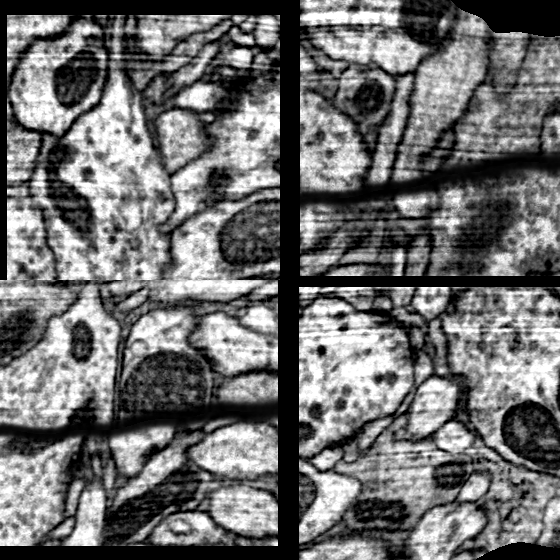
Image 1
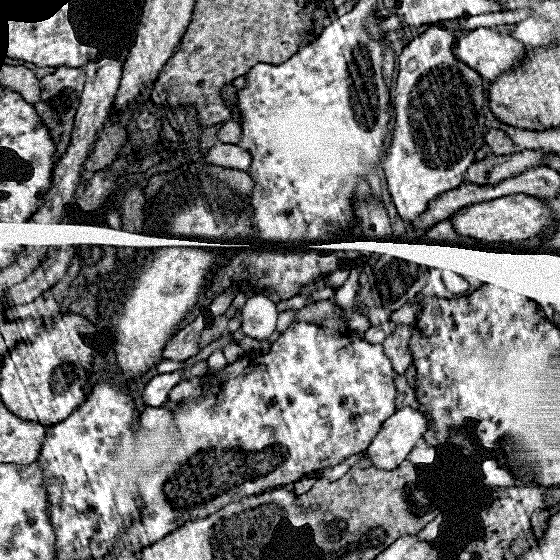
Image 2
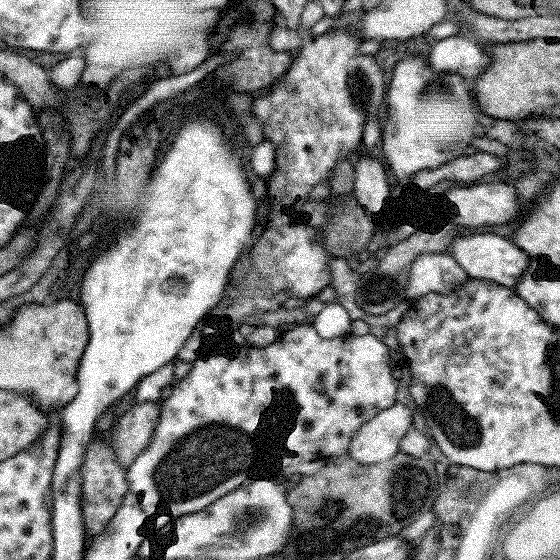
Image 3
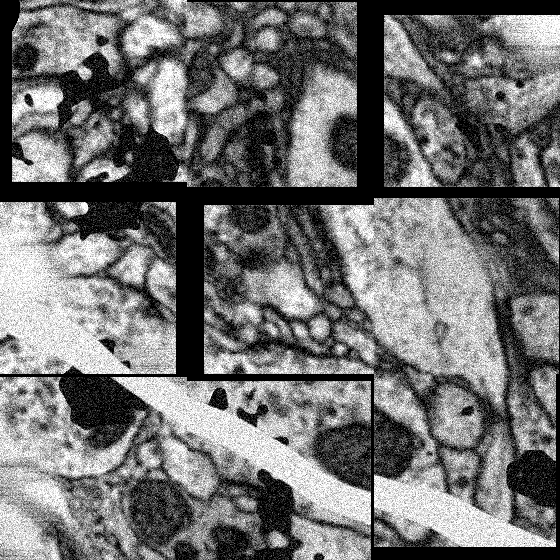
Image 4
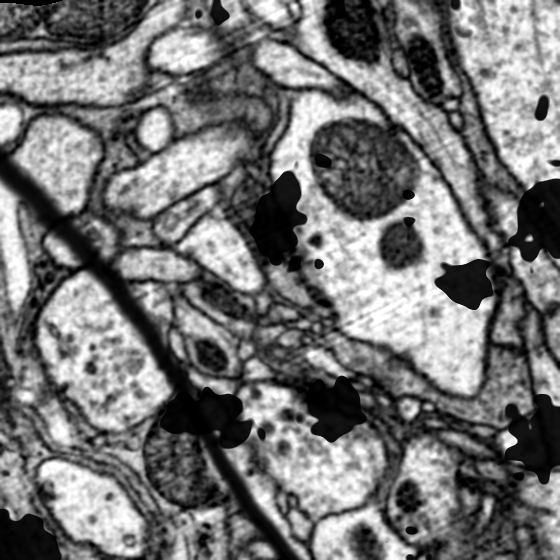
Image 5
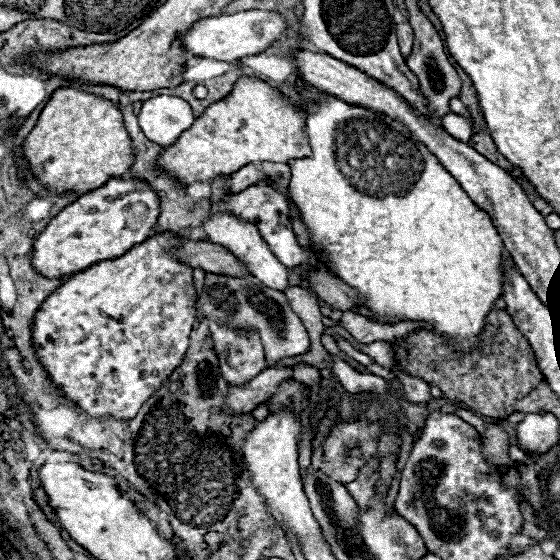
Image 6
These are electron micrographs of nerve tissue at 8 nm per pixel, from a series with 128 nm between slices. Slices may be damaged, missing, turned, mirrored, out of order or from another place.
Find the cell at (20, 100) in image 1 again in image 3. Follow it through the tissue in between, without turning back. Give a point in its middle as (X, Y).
(37, 353)

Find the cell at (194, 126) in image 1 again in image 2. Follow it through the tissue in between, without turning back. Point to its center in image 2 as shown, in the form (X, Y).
(156, 432)

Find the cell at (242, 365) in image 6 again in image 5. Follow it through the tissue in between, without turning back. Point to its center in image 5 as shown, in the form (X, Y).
(211, 350)

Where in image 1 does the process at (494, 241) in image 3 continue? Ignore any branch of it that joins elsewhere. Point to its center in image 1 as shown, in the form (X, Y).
(244, 511)

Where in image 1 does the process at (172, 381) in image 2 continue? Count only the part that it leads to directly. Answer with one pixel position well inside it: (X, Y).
(241, 59)

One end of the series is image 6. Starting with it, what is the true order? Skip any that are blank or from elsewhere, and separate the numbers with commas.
6, 5, 4, 3, 2, 1

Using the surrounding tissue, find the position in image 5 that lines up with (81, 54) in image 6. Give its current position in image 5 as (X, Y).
(67, 65)

